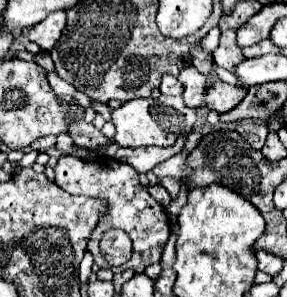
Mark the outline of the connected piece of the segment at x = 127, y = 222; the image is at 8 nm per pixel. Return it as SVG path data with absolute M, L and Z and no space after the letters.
M60 157L54 171L56 171L54 183L60 189L64 189L68 193L74 193L74 195L94 193L94 195L100 195L102 199L108 199L110 211L104 217L104 223L100 223L100 227L96 227L96 231L92 233L92 239L88 243L88 251L94 255L94 263L98 267L110 269L108 261L100 255L98 243L100 243L104 231L112 229L112 227L126 231L128 237L132 239L132 245L134 245L134 253L132 253L130 261L126 261L124 269L134 269L136 273L142 273L148 265L160 261L160 257L162 257L162 247L160 245L164 245L168 241L170 221L168 221L168 215L166 215L164 207L140 185L136 169L132 169L126 163L116 161L112 157L98 157L98 159L90 159L90 161L78 159L78 157Z

